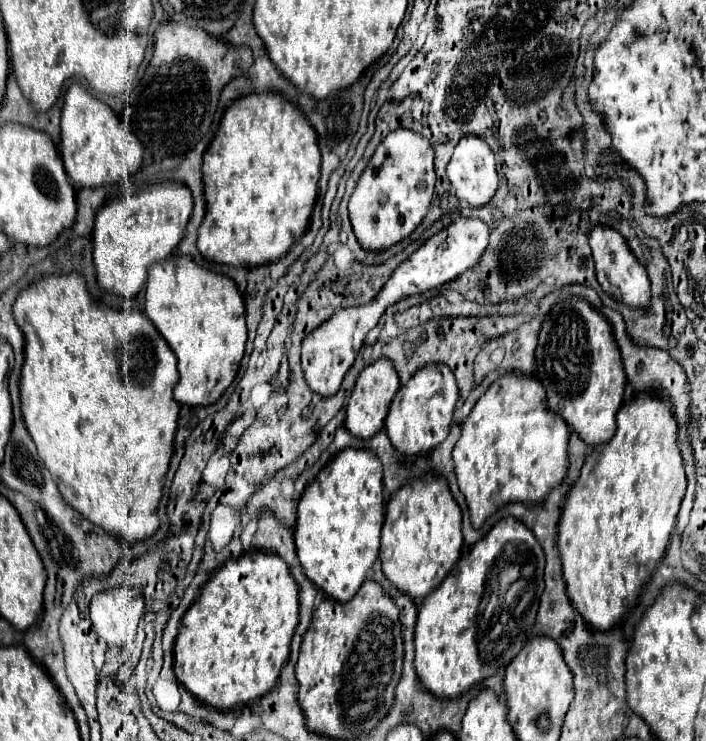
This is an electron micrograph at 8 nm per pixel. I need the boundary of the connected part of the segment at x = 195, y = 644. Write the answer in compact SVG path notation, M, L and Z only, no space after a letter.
M247 551L235 561L227 561L203 585L199 599L191 605L179 623L175 641L175 675L181 685L205 705L215 709L235 709L267 695L289 657L291 639L299 623L299 587L279 555L269 551Z

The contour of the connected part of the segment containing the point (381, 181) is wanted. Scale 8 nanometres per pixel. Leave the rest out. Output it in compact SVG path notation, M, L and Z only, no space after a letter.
M411 129L391 131L375 149L349 201L349 217L365 251L383 251L409 237L429 211L435 189L431 143Z

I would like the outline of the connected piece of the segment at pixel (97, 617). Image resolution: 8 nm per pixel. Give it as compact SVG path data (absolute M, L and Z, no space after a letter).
M115 587L95 595L89 613L97 639L113 647L123 647L127 641L133 641L143 609L145 599L133 589Z

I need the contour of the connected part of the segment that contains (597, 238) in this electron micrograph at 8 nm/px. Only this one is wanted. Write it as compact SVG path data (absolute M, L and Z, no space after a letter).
M599 225L591 229L589 243L593 249L595 267L597 267L597 281L603 287L603 291L627 307L649 309L651 307L651 281L647 277L645 267L637 261L637 257L627 247L627 241L615 229Z

